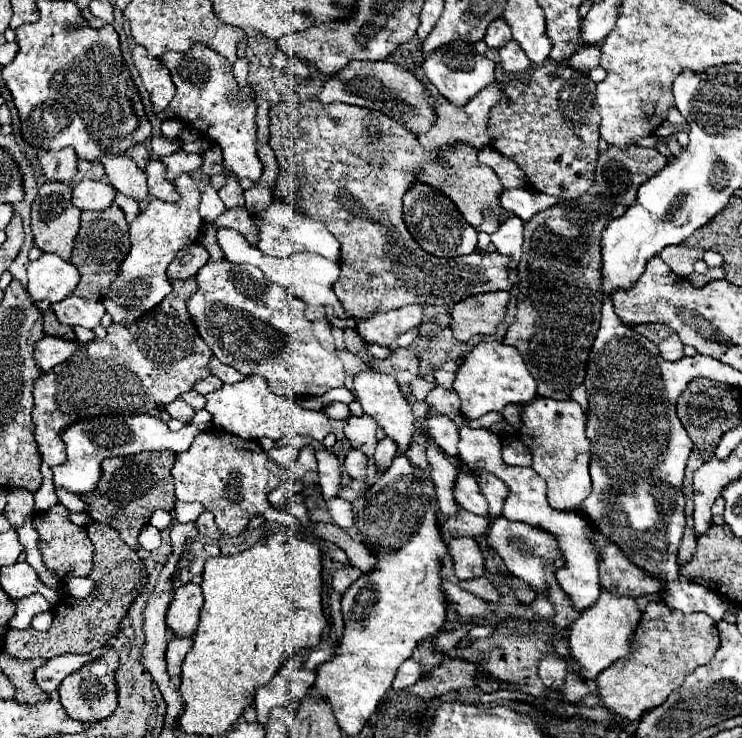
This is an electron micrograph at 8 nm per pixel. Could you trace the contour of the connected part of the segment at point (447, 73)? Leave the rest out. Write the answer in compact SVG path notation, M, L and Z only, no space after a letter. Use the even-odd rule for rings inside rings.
M453 41L453 43L447 43L447 45L435 49L423 61L425 77L437 87L437 91L447 101L451 101L457 107L465 105L475 93L479 93L483 87L487 87L495 81L495 67L497 67L495 61L487 59L485 55L479 55L475 49L471 49L471 45L461 43L461 41Z

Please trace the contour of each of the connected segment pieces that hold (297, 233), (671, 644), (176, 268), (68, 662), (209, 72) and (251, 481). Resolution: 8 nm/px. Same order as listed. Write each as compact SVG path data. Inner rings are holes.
M273 201L263 213L255 215L253 219L257 221L257 225L261 229L256 247L267 255L289 257L293 253L311 251L311 253L319 253L319 255L323 255L327 259L333 259L333 261L339 259L339 241L337 241L337 237L331 235L320 221L311 221L311 218L304 216L303 209L297 209L295 205Z
M649 601L639 621L631 653L617 659L597 677L597 689L607 709L625 719L639 719L647 709L661 705L699 665L707 665L719 649L715 621L707 613L681 613L663 601Z
M195 243L189 247L183 247L179 251L179 257L175 257L175 261L169 265L169 279L187 279L193 277L205 263L209 261L209 253L203 245Z
M67 653L67 655L53 657L43 667L39 667L35 671L35 681L47 693L57 691L65 677L77 673L85 663L91 663L95 659L97 659L95 653L83 653L83 655L81 653Z
M195 45L187 55L175 51L165 53L161 55L161 61L169 67L177 93L171 99L167 111L157 113L157 117L161 121L179 119L187 127L199 131L203 137L215 141L225 155L223 165L231 173L257 182L263 174L264 166L257 155L257 103L251 85L241 87L235 81L233 65L205 45ZM231 95L237 99L235 105L231 103Z
M205 431L195 437L193 445L187 451L177 455L171 473L175 479L177 499L201 503L215 515L215 523L225 535L239 535L253 515L263 515L267 521L277 521L281 525L293 527L303 535L301 523L293 515L279 513L277 509L269 507L267 493L283 481L289 481L289 471L277 467L271 459L267 459L259 441L241 439L219 431Z

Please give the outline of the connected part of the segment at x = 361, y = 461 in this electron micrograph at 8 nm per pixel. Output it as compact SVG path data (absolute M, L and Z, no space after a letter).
M351 449L345 455L345 471L351 479L367 479L367 457L357 449Z

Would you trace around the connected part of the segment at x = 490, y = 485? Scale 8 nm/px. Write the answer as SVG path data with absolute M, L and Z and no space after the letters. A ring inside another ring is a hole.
M477 473L477 479L483 489L483 495L489 501L491 517L501 515L501 509L503 509L501 505L503 505L503 497L507 495L507 487L497 477L491 477L491 473Z

